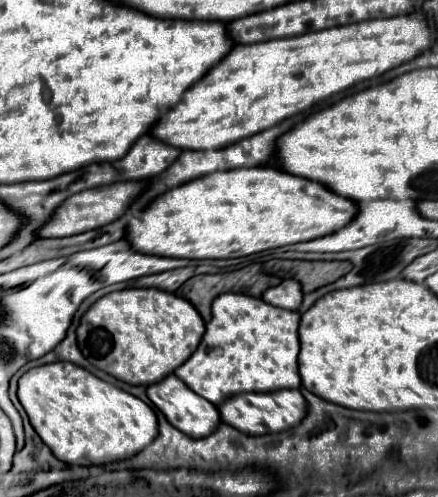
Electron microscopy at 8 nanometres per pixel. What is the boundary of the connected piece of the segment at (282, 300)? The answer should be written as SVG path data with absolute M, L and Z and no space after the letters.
M286 279L282 281L280 285L268 289L264 293L264 301L274 305L274 307L282 307L282 309L290 309L290 311L298 311L298 307L302 305L302 289L300 289L300 283L294 281L294 279Z

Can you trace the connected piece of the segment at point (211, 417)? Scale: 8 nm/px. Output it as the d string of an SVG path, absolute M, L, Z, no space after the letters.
M168 375L166 379L150 385L146 389L148 399L164 413L164 417L172 423L172 427L178 427L178 431L192 435L192 437L202 437L202 435L210 435L216 431L218 423L220 423L220 415L216 411L216 407L202 399L200 395L194 395L194 391L190 391L186 387L186 383L182 383L176 375Z

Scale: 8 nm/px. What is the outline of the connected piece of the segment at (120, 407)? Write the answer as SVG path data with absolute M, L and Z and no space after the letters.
M68 361L26 371L18 381L18 399L34 431L64 463L92 465L128 459L158 435L156 413L150 405Z

